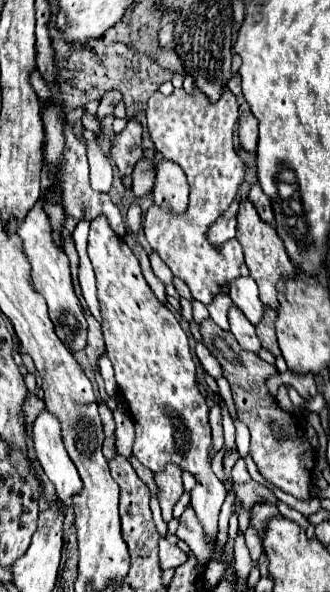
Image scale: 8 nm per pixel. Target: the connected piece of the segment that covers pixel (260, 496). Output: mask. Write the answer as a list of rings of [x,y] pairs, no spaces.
[[[251,480],[247,484],[237,484],[235,492],[237,492],[237,498],[241,500],[242,507],[245,510],[249,510],[255,502],[267,502],[267,504],[273,504],[273,506],[279,502],[271,488],[259,484],[255,480]]]

